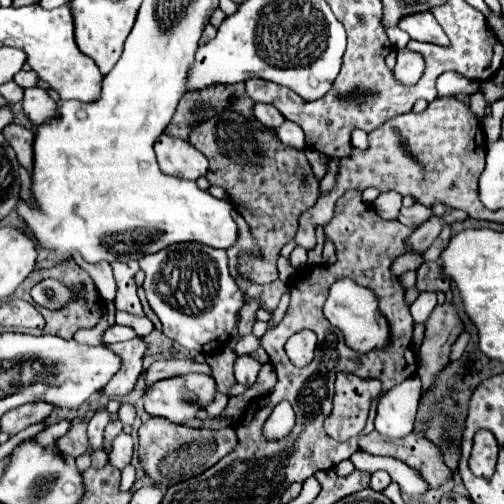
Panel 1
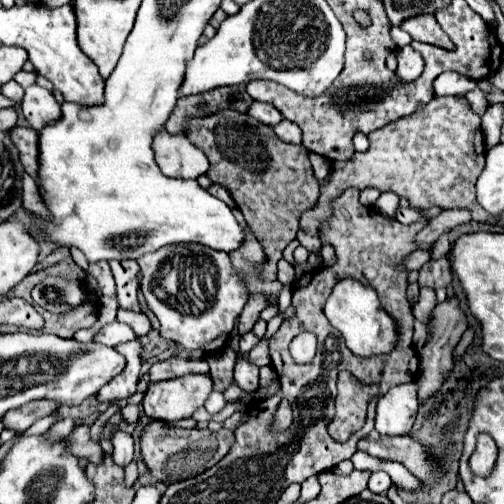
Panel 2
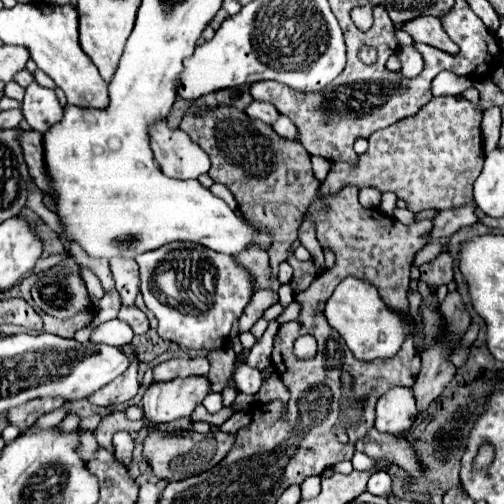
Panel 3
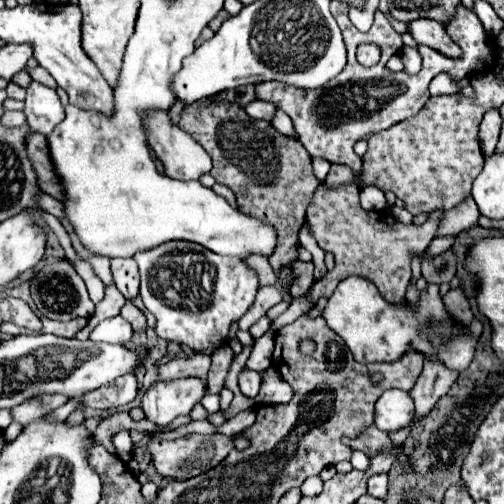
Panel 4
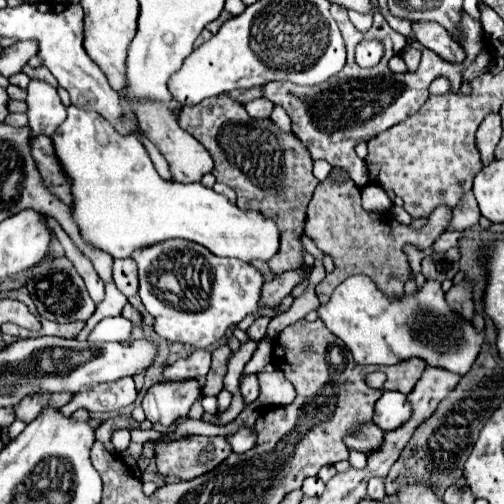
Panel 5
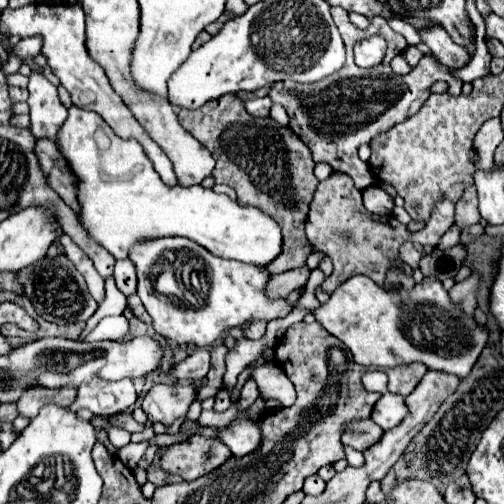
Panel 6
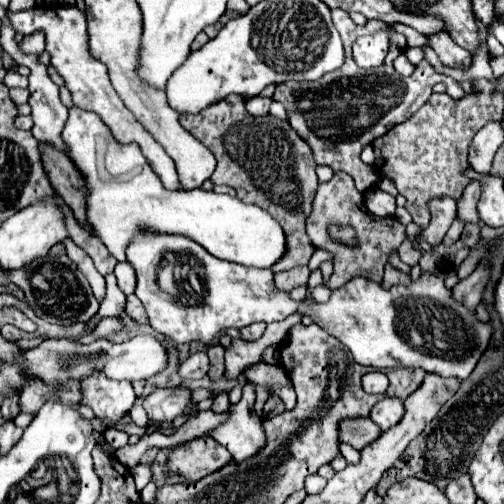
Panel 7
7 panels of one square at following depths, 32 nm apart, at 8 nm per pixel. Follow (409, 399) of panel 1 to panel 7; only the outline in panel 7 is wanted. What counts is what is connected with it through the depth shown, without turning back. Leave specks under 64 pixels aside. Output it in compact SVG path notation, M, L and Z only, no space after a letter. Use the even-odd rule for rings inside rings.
M384 396L370 412L370 418L382 428L382 430L388 430L392 426L396 426L404 416L404 404L400 398L390 398L390 396Z

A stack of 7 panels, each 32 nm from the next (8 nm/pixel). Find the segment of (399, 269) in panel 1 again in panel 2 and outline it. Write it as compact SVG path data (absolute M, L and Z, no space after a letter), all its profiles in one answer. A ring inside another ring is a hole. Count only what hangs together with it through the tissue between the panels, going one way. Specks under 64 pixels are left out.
M430 248L426 250L414 250L406 260L404 260L404 270L418 270L424 262L430 260Z

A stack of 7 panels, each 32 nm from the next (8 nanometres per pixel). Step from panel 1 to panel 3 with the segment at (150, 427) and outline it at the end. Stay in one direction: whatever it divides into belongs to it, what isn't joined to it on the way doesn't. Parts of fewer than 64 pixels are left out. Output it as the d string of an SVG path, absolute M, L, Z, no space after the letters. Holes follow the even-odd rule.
M148 428L148 434L146 434L142 448L144 448L144 458L152 466L154 474L160 480L176 482L176 480L186 480L190 476L202 474L204 470L210 470L212 466L216 466L228 454L232 444L234 444L234 434L228 434L222 430L206 432L206 434L180 432L180 434L168 436L166 432L162 432L158 428Z

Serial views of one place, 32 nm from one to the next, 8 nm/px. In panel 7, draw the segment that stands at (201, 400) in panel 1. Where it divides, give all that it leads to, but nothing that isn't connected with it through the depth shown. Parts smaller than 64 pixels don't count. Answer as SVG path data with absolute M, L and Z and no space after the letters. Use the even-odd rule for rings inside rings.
M188 386L176 388L154 388L150 396L144 398L144 410L152 424L170 426L176 416L182 416L192 400L192 390Z

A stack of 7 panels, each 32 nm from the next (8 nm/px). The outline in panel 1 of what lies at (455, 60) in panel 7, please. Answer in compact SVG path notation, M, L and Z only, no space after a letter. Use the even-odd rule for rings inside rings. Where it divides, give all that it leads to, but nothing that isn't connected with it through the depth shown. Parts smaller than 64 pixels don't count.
M418 12L412 16L404 16L398 28L408 32L408 36L418 42L430 42L430 44L440 44L440 46L448 44L446 32L442 30L442 26L436 22L436 18L430 12Z

